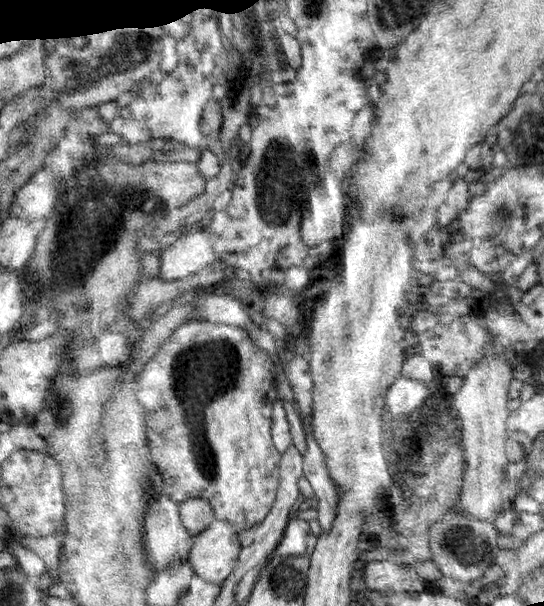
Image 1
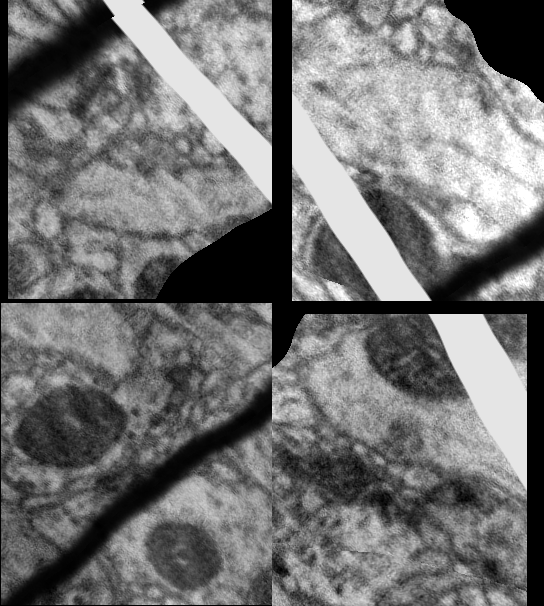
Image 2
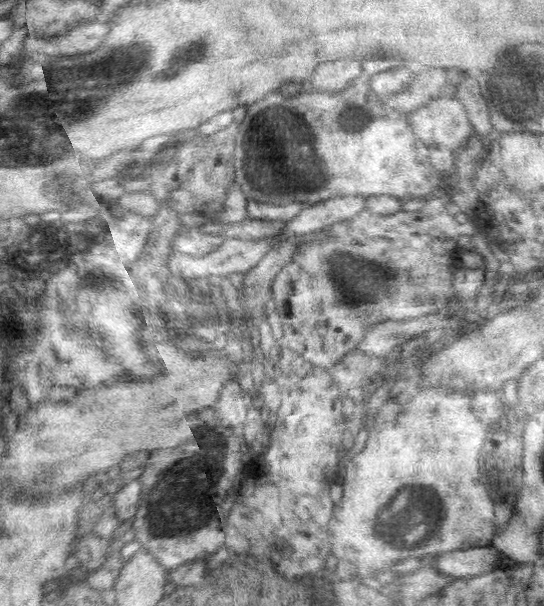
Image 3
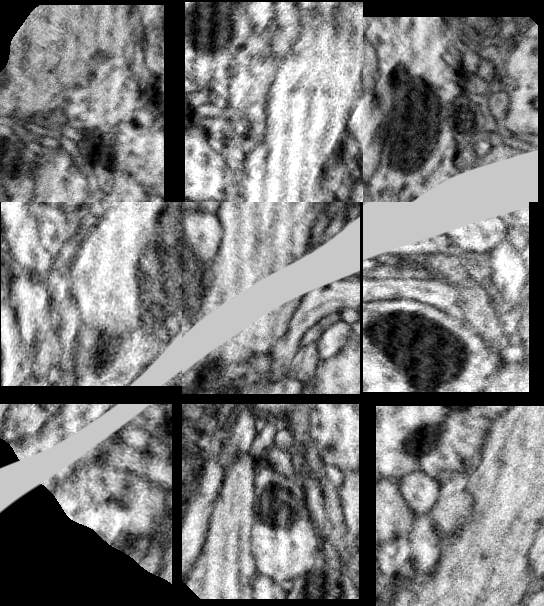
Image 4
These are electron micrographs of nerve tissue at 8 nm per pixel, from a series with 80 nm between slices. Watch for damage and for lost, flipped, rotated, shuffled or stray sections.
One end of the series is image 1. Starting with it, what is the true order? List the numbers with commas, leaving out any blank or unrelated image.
1, 4, 3, 2

